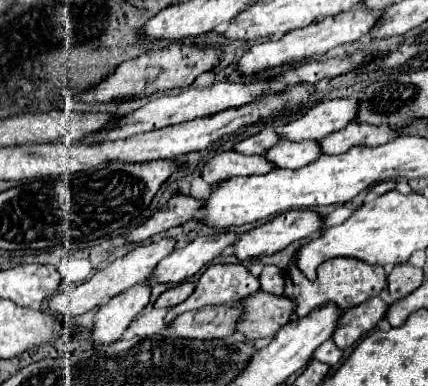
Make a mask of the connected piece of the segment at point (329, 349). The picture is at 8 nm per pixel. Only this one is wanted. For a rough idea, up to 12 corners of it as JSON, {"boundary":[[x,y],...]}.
{"boundary":[[332,339],[314,353],[316,361],[338,365],[342,351]]}

